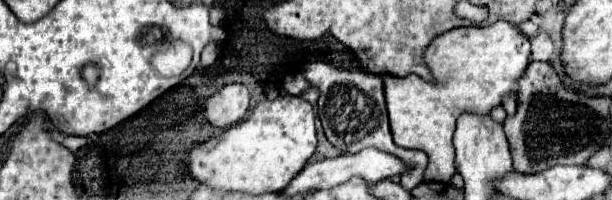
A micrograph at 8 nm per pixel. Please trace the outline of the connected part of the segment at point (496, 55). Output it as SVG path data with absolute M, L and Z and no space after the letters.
M497 21L489 27L459 27L459 29L447 31L445 35L439 35L437 39L433 39L431 47L425 51L425 63L427 63L427 67L431 67L431 71L437 79L437 85L427 83L417 75L383 77L393 141L399 147L419 149L429 155L429 165L423 175L425 181L449 183L456 173L455 150L451 139L453 139L457 117L467 111L469 113L489 113L493 107L503 105L503 99L507 95L517 93L519 79L529 65L529 55L531 55L529 39L515 25L511 25L507 21Z

